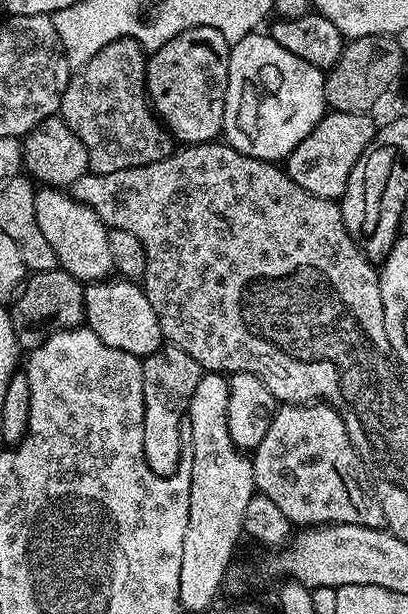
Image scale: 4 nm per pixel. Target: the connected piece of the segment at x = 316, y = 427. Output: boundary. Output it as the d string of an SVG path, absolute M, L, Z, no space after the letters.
M326 402L281 405L251 460L257 491L269 497L297 527L337 522L377 528L385 525L372 476L354 448L342 416Z

